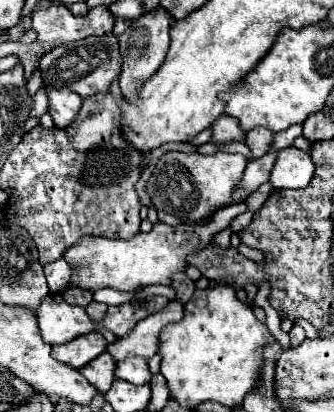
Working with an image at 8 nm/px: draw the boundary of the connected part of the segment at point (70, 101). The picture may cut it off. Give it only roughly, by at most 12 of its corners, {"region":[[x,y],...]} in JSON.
{"region":[[47,88],[49,114],[67,128],[83,104],[69,88]]}

